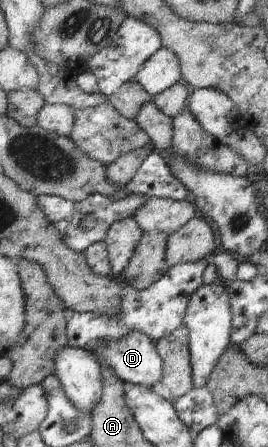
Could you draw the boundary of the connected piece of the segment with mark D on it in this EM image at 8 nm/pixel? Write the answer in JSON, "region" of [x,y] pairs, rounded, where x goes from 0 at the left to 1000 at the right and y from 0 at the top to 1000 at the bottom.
{"region":[[[496,738],[429,763],[414,758],[351,761],[328,772],[325,785],[340,787],[369,810],[373,823],[407,823],[429,843],[493,859],[556,864],[627,890],[634,877],[604,864],[597,848],[608,834],[604,803],[582,783],[582,770],[556,758],[526,738]]]}

